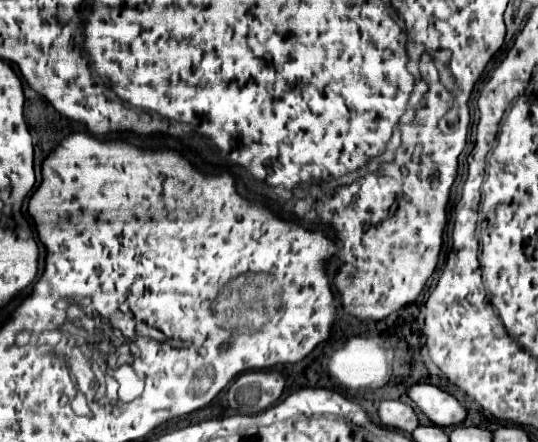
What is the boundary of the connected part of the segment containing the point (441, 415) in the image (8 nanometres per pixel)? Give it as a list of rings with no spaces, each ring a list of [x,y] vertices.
[[[412,384],[406,394],[436,426],[458,426],[466,418],[466,410],[460,402],[432,384]]]

